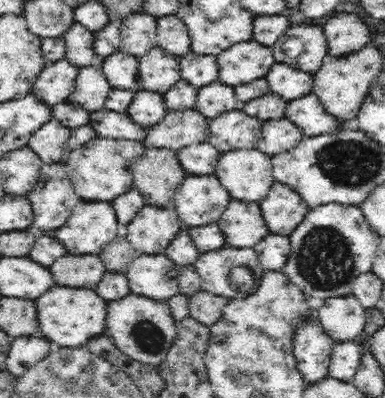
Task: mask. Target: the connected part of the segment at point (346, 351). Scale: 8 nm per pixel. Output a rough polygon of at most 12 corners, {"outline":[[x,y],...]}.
{"outline":[[362,339],[336,343],[328,374],[353,381]]}

